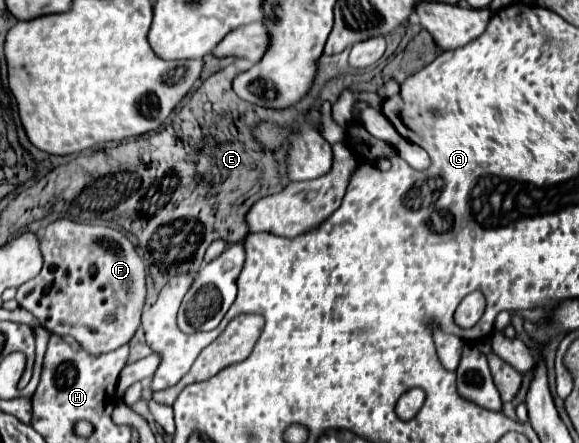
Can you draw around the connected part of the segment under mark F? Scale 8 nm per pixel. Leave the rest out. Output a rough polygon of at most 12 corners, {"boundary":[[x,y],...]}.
{"boundary":[[59,219],[17,303],[93,355],[141,325],[123,231]]}

